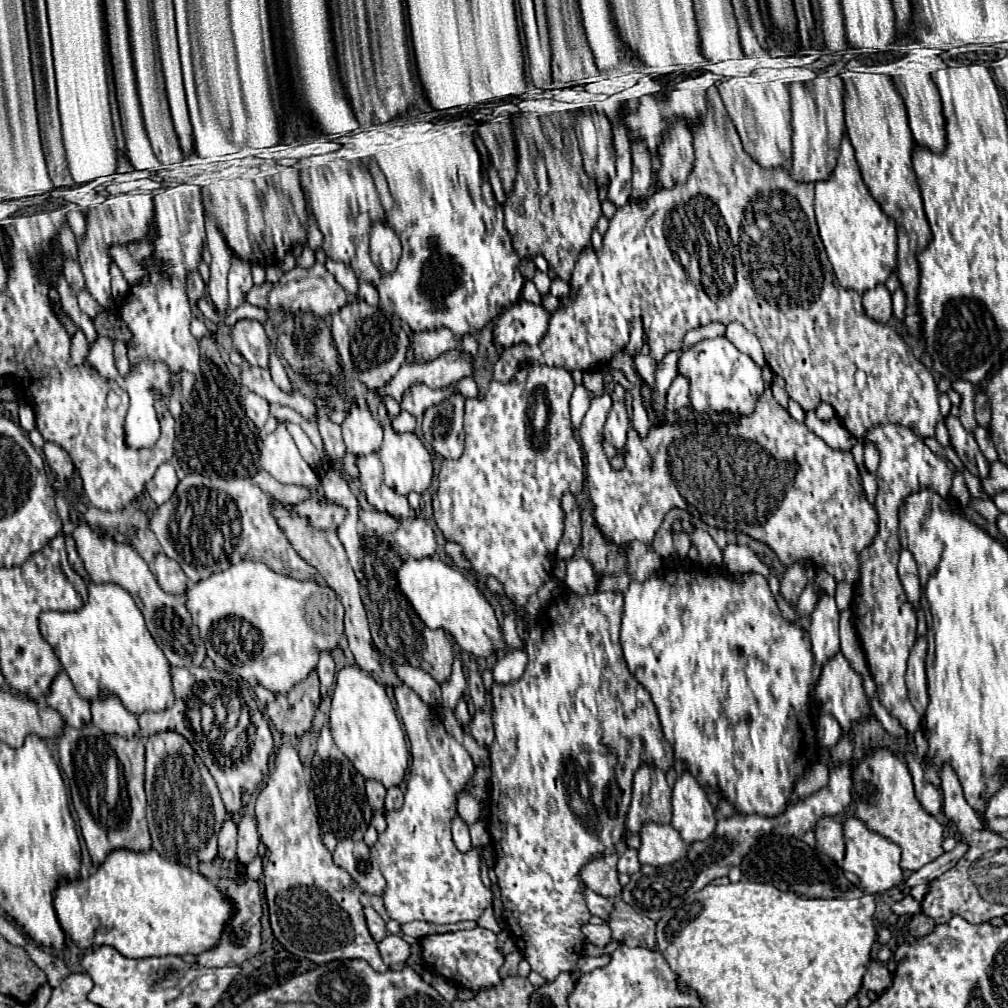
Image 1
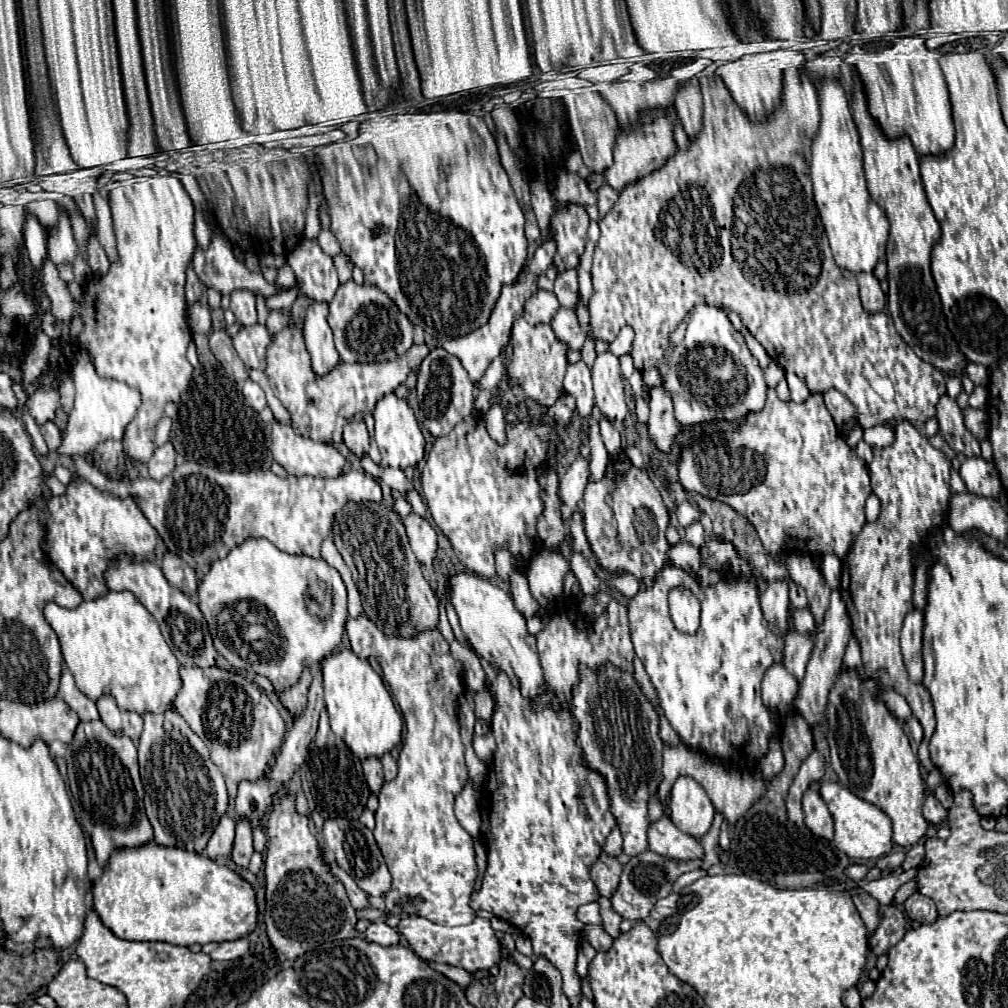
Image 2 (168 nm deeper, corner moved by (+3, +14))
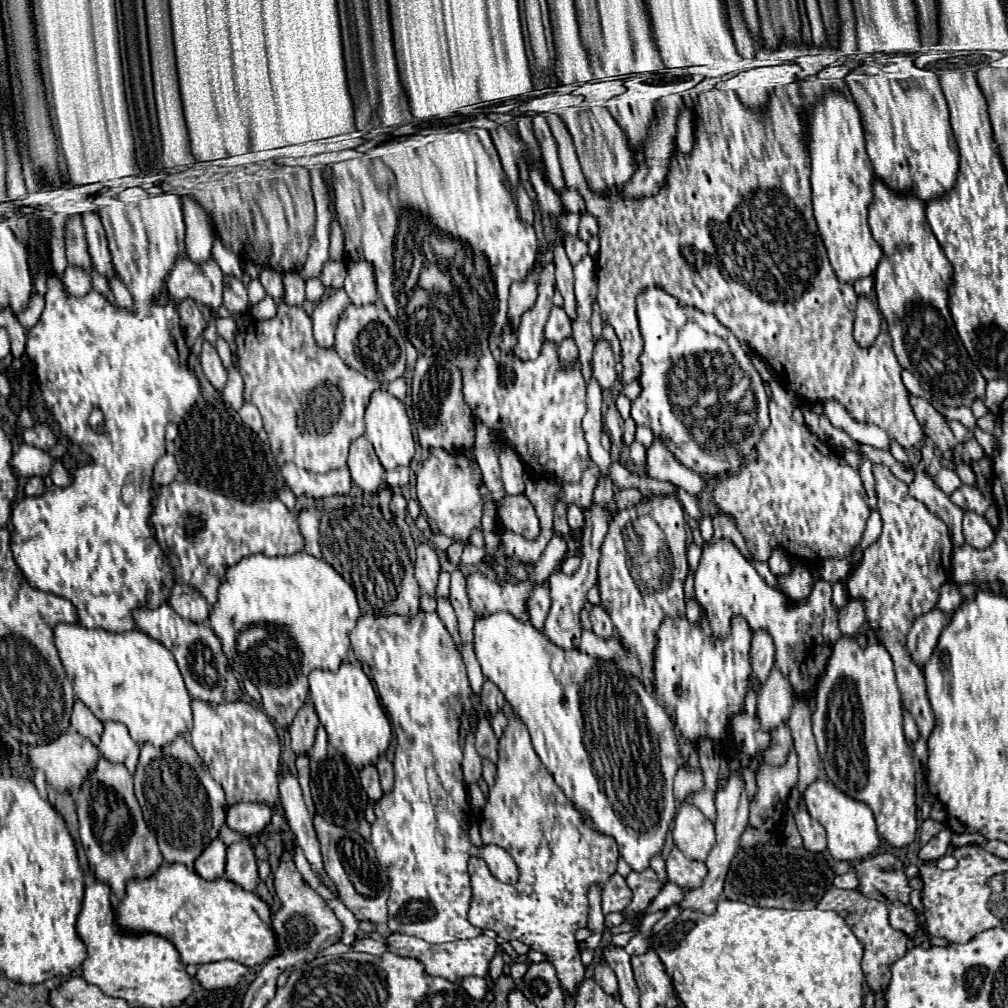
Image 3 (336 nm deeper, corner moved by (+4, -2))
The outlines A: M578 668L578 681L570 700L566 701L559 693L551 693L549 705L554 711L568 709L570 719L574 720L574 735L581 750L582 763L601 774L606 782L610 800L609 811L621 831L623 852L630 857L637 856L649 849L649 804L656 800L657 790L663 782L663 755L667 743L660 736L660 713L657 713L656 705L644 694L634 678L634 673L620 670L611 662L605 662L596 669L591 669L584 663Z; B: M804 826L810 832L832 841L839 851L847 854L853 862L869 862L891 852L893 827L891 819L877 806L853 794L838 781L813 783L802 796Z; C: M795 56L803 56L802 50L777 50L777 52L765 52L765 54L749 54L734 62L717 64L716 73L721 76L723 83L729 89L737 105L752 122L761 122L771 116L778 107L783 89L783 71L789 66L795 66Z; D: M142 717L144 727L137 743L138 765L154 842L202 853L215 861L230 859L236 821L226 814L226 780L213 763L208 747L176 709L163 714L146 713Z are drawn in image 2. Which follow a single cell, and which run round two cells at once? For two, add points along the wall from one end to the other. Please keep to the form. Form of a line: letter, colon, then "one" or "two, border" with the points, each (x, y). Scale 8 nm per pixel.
A: one
B: two, border (820, 788), (819, 795), (825, 802), (833, 821), (832, 840)
C: one
D: two, border (225, 814), (218, 820), (208, 838), (203, 850), (204, 853)

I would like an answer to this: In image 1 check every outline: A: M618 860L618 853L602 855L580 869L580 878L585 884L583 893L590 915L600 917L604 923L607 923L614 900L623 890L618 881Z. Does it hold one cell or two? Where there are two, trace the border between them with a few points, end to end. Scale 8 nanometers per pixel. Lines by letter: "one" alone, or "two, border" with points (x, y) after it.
A: two, border (585, 887), (599, 893), (613, 900)

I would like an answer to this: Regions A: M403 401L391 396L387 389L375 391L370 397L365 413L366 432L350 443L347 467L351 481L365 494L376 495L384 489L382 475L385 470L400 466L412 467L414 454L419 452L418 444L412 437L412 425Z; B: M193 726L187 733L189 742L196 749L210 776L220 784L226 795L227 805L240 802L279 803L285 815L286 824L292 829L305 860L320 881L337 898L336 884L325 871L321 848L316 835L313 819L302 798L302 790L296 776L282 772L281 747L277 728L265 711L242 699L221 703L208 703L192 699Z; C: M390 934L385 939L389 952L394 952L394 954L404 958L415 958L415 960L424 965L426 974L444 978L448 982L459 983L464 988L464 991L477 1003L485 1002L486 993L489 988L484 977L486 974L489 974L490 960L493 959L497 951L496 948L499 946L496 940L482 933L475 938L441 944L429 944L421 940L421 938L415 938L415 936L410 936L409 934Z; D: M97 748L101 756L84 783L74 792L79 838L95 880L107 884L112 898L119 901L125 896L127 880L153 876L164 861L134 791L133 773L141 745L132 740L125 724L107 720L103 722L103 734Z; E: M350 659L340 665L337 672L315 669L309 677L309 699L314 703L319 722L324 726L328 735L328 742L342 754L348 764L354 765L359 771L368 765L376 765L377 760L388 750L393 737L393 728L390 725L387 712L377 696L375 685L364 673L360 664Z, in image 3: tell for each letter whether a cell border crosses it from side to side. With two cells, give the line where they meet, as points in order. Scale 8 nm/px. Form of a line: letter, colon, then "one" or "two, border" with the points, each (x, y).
A: two, border (363, 435), (371, 444), (375, 455), (379, 459), (379, 463), (385, 469)
B: two, border (282, 772), (278, 776), (278, 801)
C: two, border (483, 977), (466, 975), (460, 983)
D: two, border (101, 755), (114, 763), (122, 763), (132, 773)
E: one

